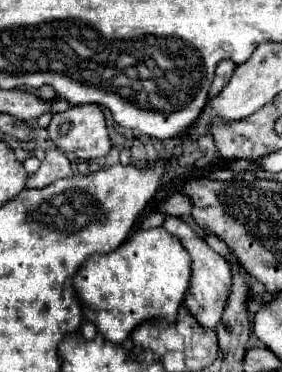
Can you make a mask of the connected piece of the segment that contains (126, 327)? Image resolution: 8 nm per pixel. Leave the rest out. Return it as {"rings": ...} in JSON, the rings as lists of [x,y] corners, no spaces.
{"rings":[[[165,228],[135,232],[109,256],[95,256],[75,276],[83,318],[97,324],[105,340],[121,344],[137,326],[149,320],[173,324],[191,286],[191,256]]]}

